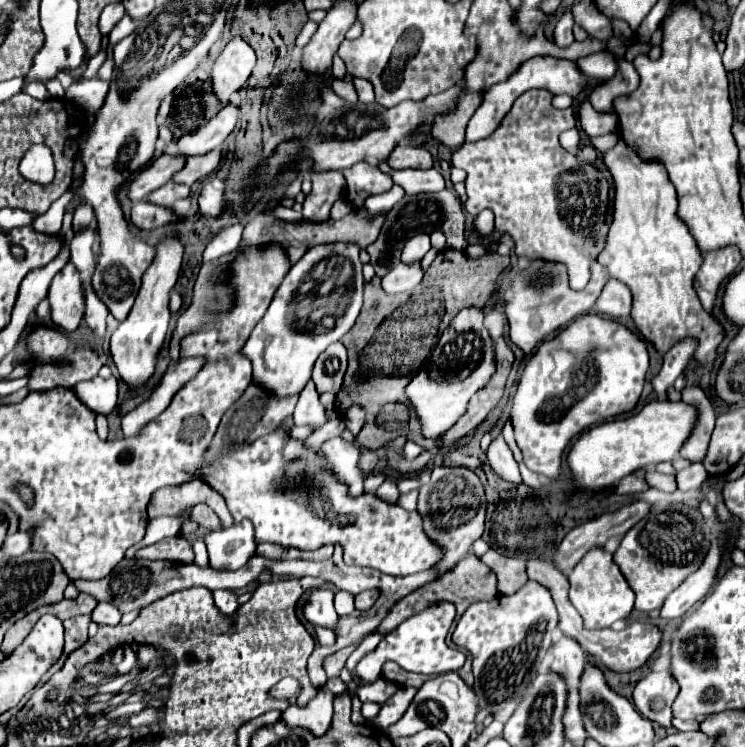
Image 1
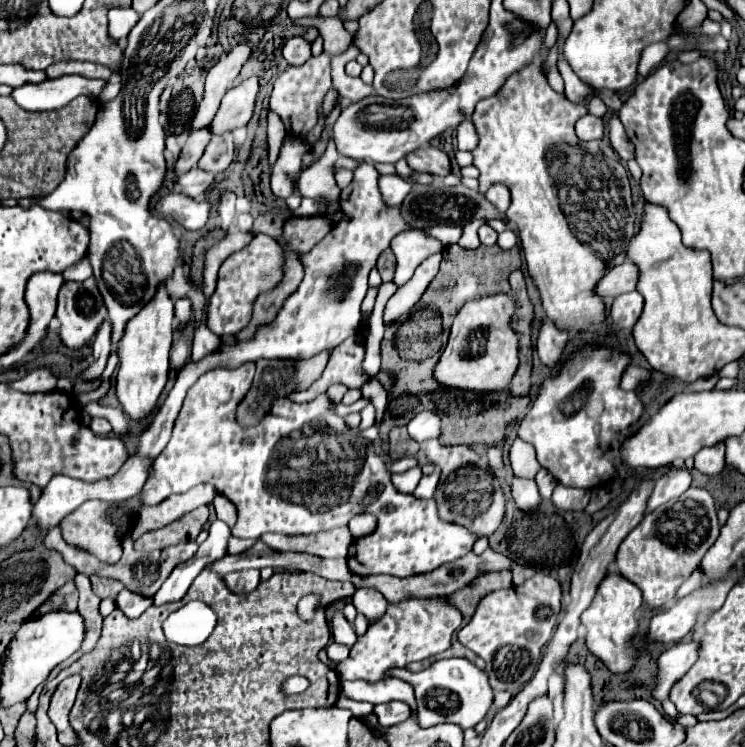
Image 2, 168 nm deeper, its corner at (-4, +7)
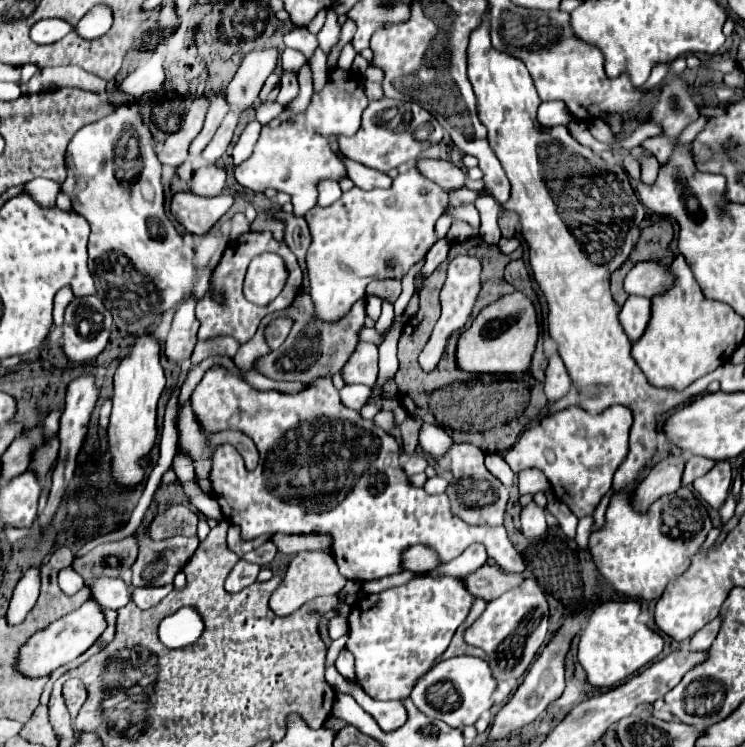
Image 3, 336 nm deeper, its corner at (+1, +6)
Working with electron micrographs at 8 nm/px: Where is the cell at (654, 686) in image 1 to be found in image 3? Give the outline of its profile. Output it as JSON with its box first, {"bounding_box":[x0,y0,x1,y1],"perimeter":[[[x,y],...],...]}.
{"bounding_box":[688,617,720,651],"perimeter":[[[716,617],[714,621],[710,621],[706,625],[706,629],[700,629],[692,639],[690,639],[690,645],[688,645],[688,651],[706,651],[712,641],[716,639],[716,633],[720,629],[720,619]]]}

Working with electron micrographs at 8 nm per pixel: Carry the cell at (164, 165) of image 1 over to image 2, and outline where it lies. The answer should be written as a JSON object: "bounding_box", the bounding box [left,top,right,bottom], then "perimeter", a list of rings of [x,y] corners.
{"bounding_box":[175,128,211,174],"perimeter":[[[201,128],[201,130],[191,132],[185,146],[183,146],[183,150],[181,150],[181,156],[175,164],[175,172],[185,174],[191,168],[195,168],[199,158],[203,156],[203,150],[209,144],[209,140],[211,140],[211,130],[209,128]]]}

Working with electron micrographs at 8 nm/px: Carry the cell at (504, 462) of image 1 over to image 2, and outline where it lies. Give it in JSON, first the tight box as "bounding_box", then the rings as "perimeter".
{"bounding_box":[513,478,541,514],"perimeter":[[[513,478],[513,500],[517,504],[517,508],[525,514],[535,512],[541,506],[541,496],[537,490],[537,484],[533,480],[521,480],[521,478]]]}

